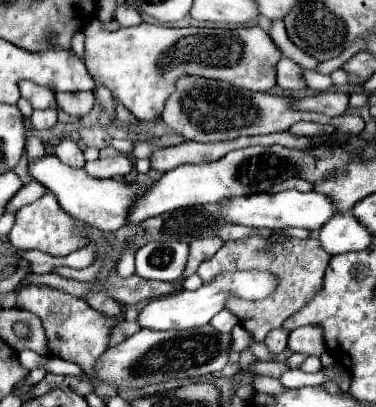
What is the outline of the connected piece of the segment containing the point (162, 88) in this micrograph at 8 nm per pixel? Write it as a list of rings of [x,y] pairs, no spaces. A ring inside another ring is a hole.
[[[95,19],[85,29],[85,65],[89,73],[111,89],[137,119],[159,117],[165,99],[173,93],[175,81],[183,73],[227,81],[249,91],[269,91],[275,87],[275,65],[281,57],[279,47],[261,27],[173,29],[141,23],[137,27],[103,31],[99,19]]]

